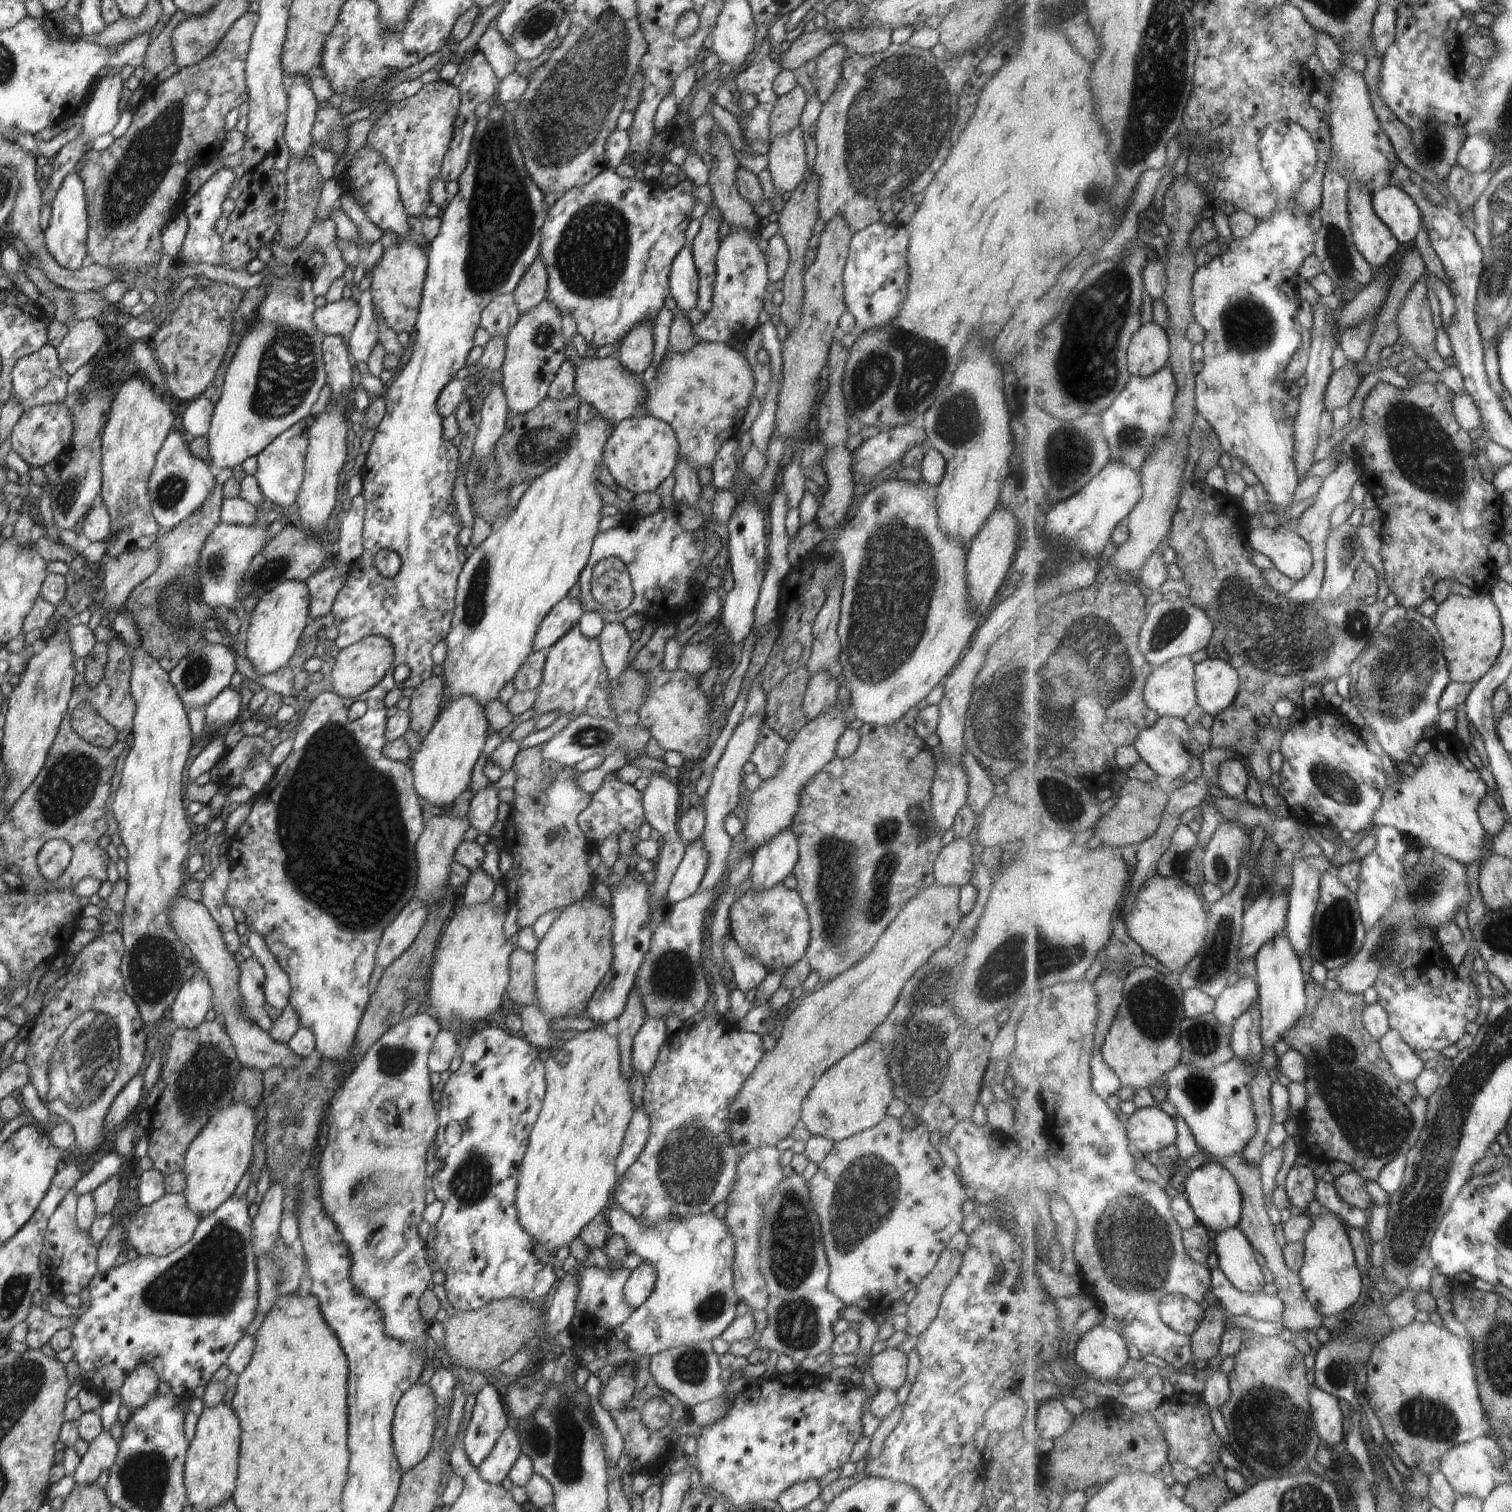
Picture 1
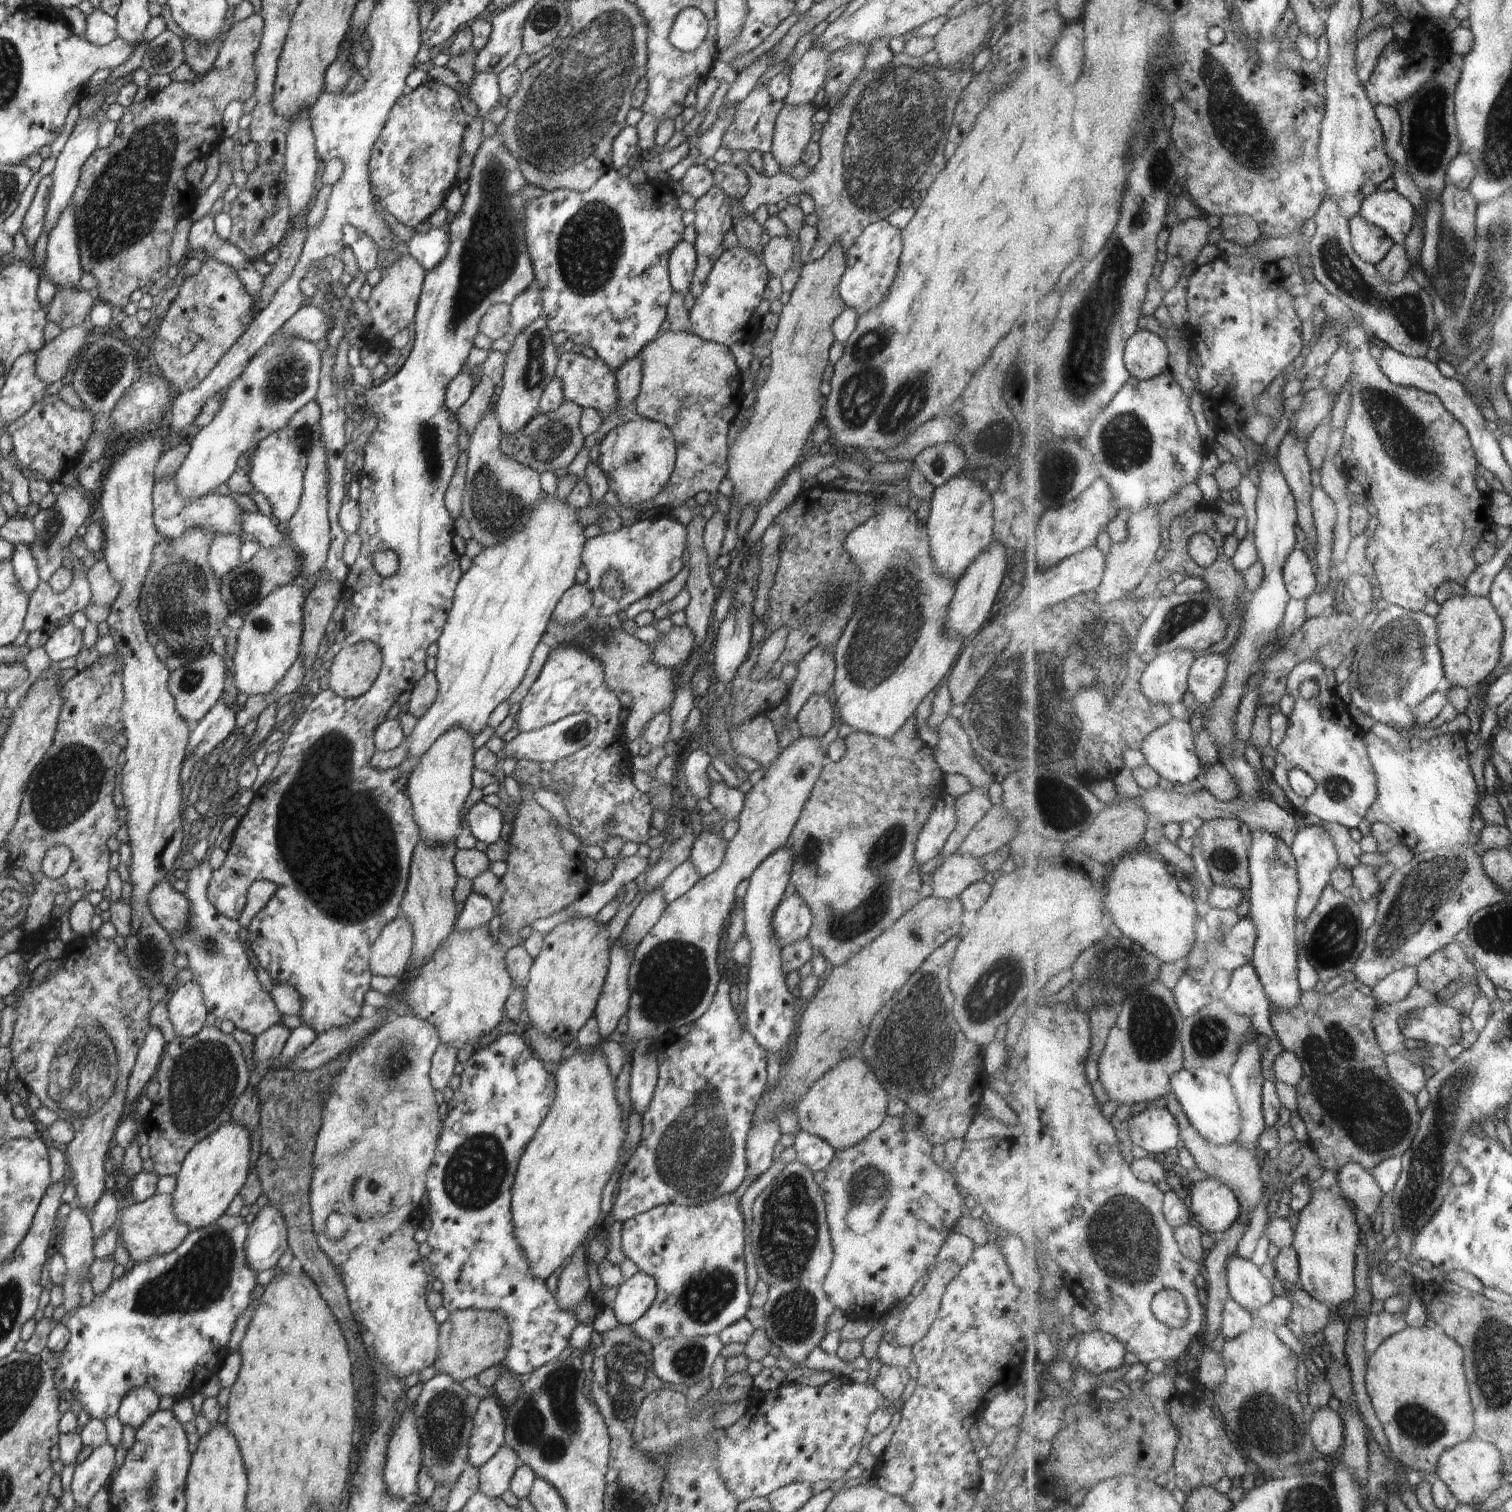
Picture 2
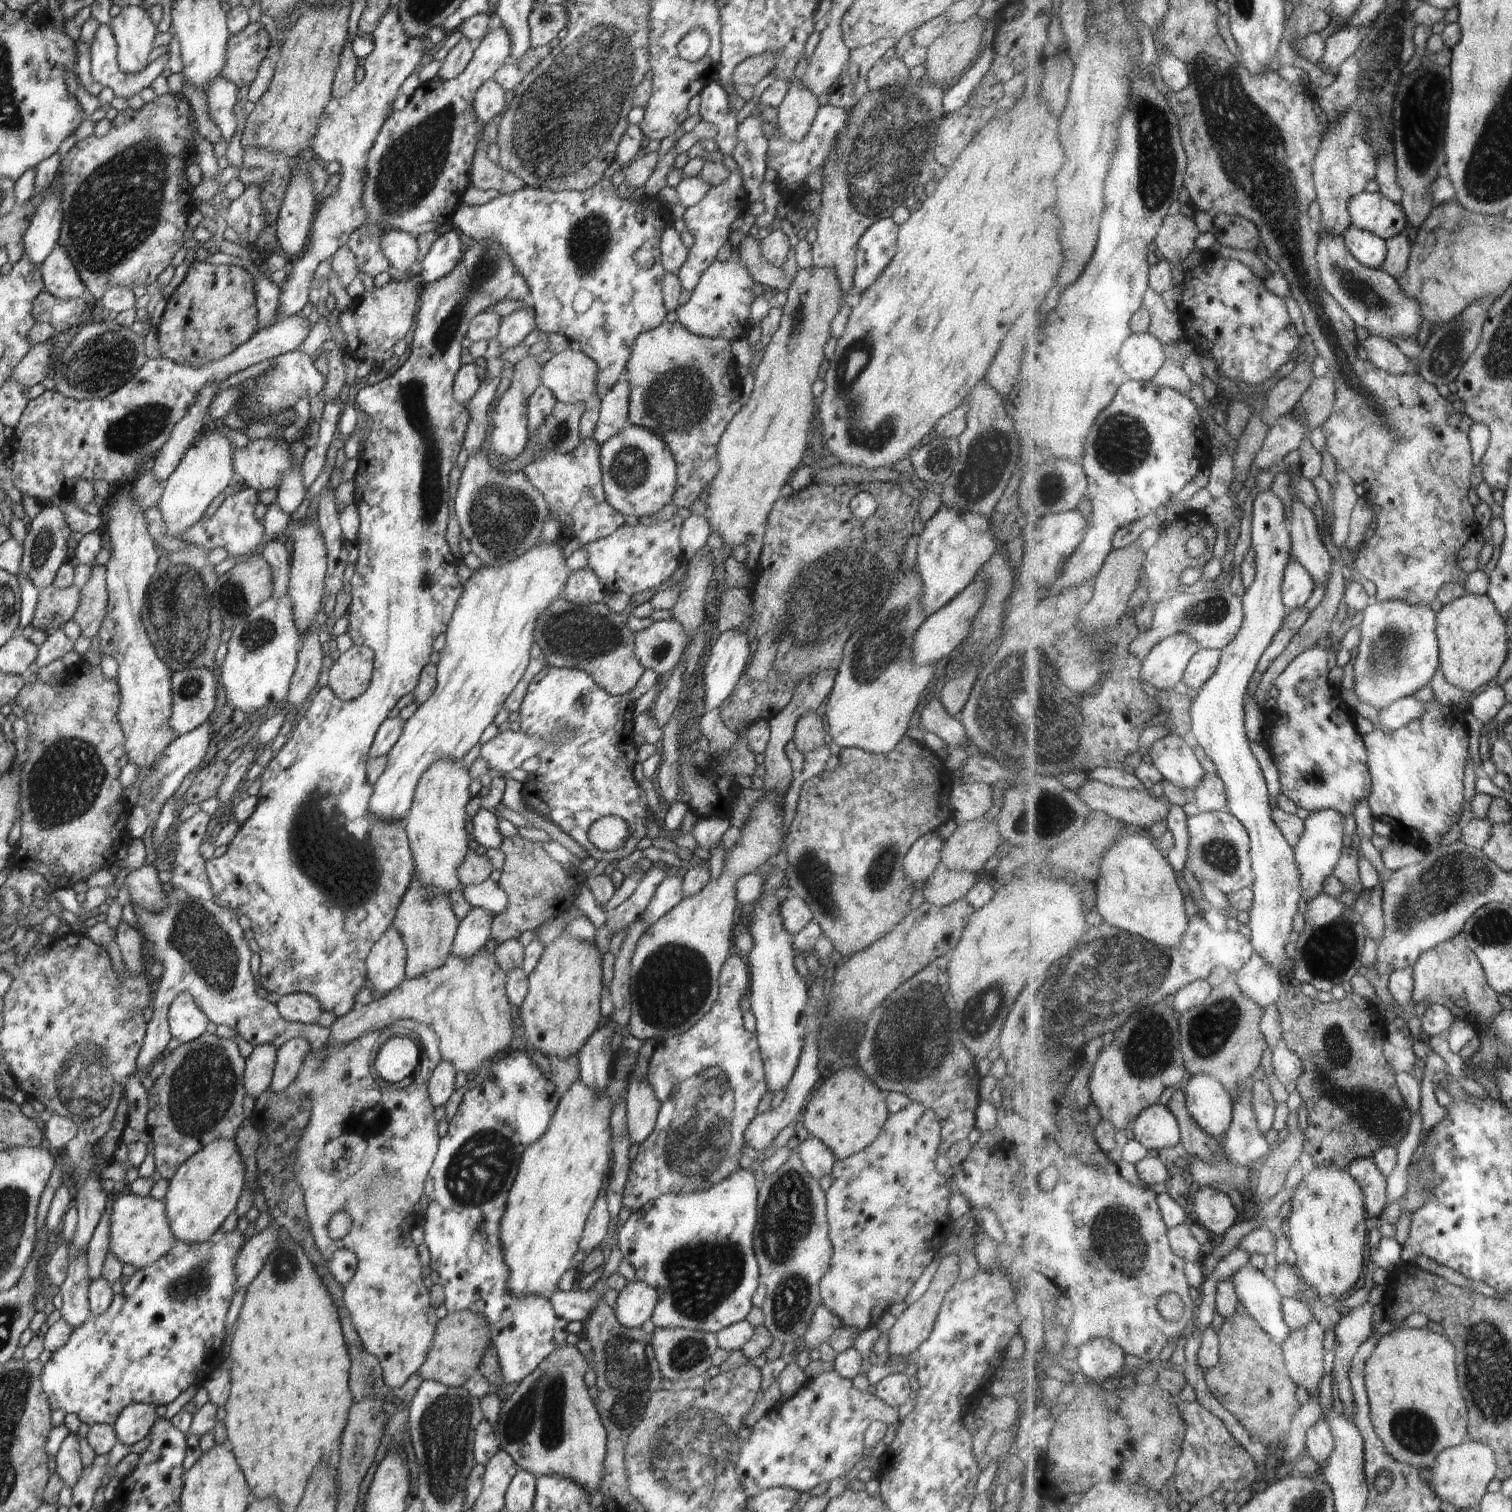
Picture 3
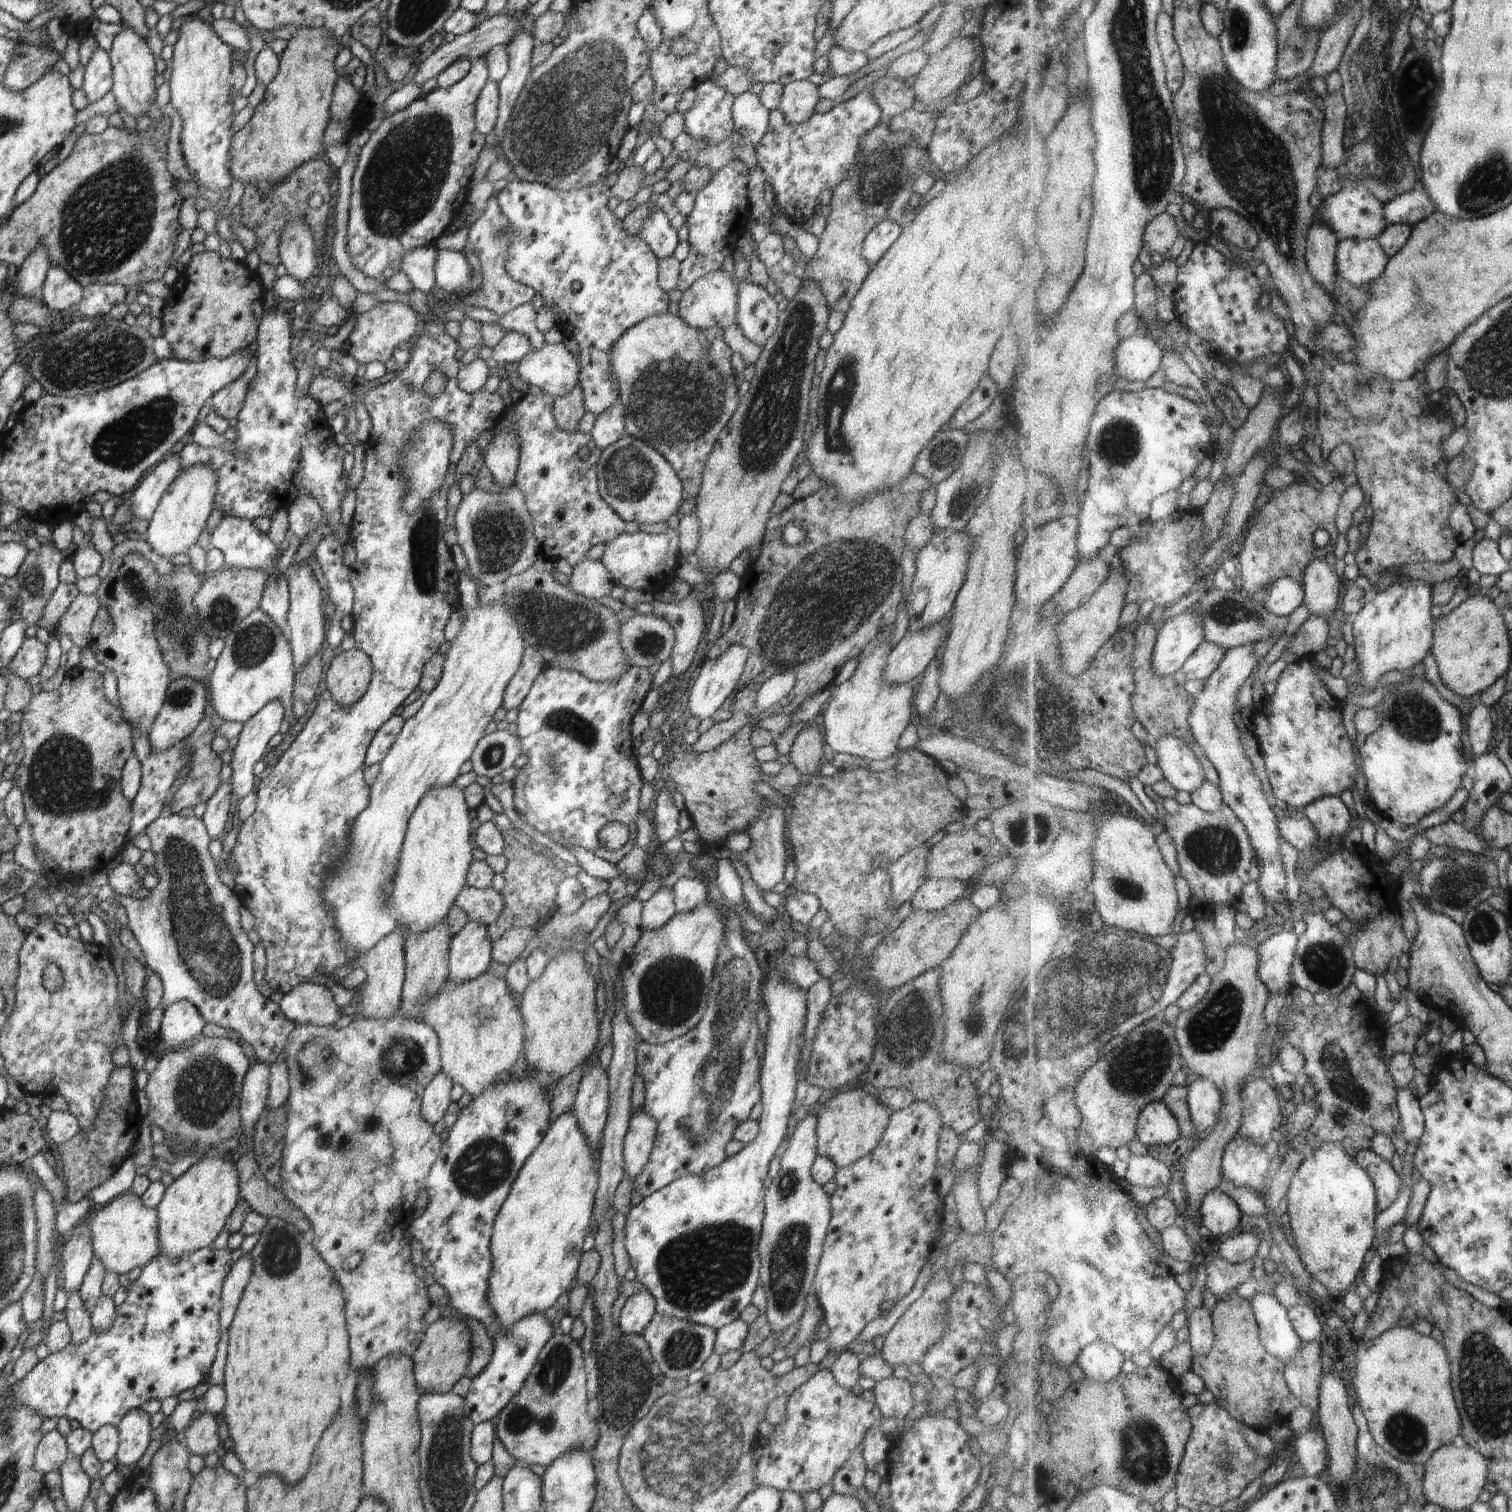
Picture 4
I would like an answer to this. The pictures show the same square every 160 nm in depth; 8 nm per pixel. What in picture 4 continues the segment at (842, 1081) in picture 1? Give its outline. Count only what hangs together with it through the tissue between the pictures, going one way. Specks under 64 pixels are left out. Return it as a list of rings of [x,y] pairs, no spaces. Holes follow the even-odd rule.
[[[858,1085],[827,1094],[815,1113],[817,1120],[817,1154],[829,1158],[836,1166],[845,1167],[876,1148],[888,1126],[890,1114],[872,1095]]]

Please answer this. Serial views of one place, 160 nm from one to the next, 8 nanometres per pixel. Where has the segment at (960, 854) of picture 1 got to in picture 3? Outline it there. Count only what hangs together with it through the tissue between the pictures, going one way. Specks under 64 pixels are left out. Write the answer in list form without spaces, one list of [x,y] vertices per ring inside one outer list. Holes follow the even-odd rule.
[[[939,869],[932,874],[925,882],[924,887],[924,898],[929,903],[938,905],[939,907],[948,906],[953,902],[958,902],[965,898],[968,891],[974,886],[976,882],[976,874],[970,871],[953,871],[944,870],[943,872]]]

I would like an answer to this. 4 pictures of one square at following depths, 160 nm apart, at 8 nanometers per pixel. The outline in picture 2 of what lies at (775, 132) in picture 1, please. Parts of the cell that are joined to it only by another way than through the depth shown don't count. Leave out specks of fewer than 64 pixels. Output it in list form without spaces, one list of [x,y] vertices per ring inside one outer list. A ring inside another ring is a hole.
[[[824,49],[806,51],[789,72],[791,87],[783,103],[789,107],[813,103],[824,84],[829,54]]]

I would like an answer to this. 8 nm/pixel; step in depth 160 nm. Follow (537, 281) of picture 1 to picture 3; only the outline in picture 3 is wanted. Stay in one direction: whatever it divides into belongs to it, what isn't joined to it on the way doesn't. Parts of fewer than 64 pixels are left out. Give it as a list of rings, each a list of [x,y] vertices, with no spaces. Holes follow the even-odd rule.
[[[525,305],[502,318],[497,339],[504,349],[512,348],[521,344],[535,328],[534,309]]]

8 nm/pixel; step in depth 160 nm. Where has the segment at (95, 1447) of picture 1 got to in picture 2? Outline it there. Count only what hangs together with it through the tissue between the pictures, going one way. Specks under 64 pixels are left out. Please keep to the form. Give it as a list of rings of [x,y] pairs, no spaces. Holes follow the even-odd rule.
[[[106,1441],[93,1449],[91,1455],[76,1465],[70,1489],[76,1505],[88,1506],[90,1499],[107,1484],[114,1467],[115,1448]]]

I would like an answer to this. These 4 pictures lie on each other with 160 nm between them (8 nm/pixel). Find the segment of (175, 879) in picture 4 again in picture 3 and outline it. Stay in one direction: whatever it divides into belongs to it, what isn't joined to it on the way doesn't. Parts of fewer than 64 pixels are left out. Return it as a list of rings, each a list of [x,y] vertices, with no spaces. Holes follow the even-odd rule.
[[[199,811],[190,819],[182,821],[178,830],[174,831],[178,848],[170,881],[174,890],[168,893],[169,905],[158,914],[152,914],[138,906],[133,908],[137,917],[138,930],[140,930],[144,941],[148,940],[152,944],[152,952],[154,952],[152,956],[156,962],[160,960],[164,967],[163,975],[154,983],[153,1015],[147,1023],[144,1042],[136,1059],[137,1070],[153,1066],[154,1062],[167,1052],[166,1046],[168,1046],[171,1038],[167,1012],[172,1001],[182,993],[188,993],[195,1000],[200,1010],[205,1012],[208,1021],[214,1022],[217,1026],[225,1024],[230,1028],[237,1028],[240,1036],[246,1042],[250,1042],[253,1047],[261,1044],[273,1044],[275,1047],[279,1047],[293,1038],[305,1038],[311,1044],[311,1049],[317,1051],[329,1042],[329,1028],[318,1026],[316,1023],[305,1025],[304,1023],[287,1021],[279,1015],[276,1004],[270,1003],[266,998],[262,998],[256,993],[256,977],[252,975],[250,969],[250,961],[254,959],[255,952],[248,947],[249,940],[244,937],[244,930],[238,923],[237,914],[232,909],[221,907],[214,902],[214,894],[210,888],[205,869],[205,860],[198,852],[199,846],[203,843],[204,834],[208,830],[210,817],[204,811]]]

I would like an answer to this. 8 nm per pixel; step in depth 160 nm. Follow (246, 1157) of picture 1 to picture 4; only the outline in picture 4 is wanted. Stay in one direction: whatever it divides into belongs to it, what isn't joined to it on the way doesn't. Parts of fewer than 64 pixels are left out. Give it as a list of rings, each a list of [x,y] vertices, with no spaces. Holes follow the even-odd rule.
[[[217,1152],[204,1155],[165,1188],[164,1196],[156,1208],[160,1253],[181,1257],[210,1247],[225,1228],[240,1198],[239,1174],[234,1162],[226,1160],[224,1155]]]

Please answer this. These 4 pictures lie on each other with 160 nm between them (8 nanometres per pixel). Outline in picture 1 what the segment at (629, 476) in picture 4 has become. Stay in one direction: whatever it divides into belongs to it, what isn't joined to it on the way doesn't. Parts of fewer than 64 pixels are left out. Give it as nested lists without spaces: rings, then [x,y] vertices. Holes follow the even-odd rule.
[[[652,415],[624,419],[616,424],[604,445],[603,464],[618,486],[635,494],[636,500],[649,492],[659,492],[659,486],[673,474],[679,459],[679,442],[674,429]]]

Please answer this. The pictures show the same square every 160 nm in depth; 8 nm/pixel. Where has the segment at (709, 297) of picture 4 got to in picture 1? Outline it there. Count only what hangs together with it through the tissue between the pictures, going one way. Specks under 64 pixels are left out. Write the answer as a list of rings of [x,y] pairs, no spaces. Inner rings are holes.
[[[730,226],[729,234],[721,241],[715,266],[712,308],[694,328],[698,340],[723,343],[728,340],[746,340],[760,326],[758,314],[767,297],[769,276],[765,254],[758,249],[756,233],[744,227]]]

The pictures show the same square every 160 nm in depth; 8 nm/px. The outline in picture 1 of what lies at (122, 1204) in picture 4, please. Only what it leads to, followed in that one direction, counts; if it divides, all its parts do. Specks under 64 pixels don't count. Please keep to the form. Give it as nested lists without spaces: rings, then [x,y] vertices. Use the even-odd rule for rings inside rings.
[[[166,1193],[151,1205],[139,1205],[128,1211],[125,1218],[124,1240],[129,1247],[134,1247],[139,1255],[165,1257],[192,1240],[200,1219],[201,1214],[196,1214],[188,1208],[182,1193]]]

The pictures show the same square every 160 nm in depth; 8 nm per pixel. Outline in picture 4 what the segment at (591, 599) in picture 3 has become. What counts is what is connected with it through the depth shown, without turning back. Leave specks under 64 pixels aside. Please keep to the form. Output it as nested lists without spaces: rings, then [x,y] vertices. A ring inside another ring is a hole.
[[[587,556],[574,566],[569,578],[572,592],[597,601],[608,596],[615,585],[604,562],[591,560]]]

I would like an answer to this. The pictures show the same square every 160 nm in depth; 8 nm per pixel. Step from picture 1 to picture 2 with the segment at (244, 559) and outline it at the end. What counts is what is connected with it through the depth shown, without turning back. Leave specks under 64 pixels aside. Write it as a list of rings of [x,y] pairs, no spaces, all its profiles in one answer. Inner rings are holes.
[[[232,533],[216,535],[213,538],[209,550],[209,563],[220,582],[226,574],[242,564],[239,561],[239,552],[243,541]]]

